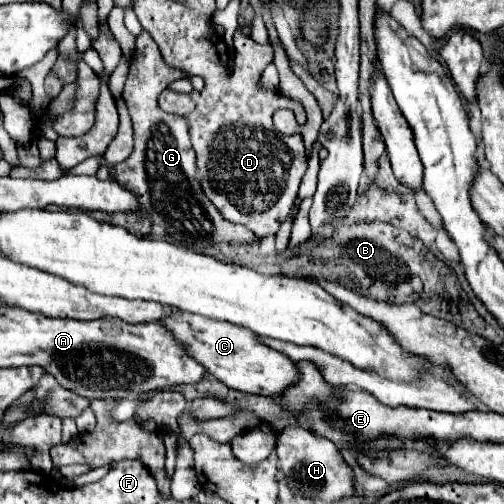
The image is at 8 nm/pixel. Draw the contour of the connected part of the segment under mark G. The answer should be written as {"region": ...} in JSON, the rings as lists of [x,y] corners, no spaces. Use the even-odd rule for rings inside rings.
{"region":[[[142,32],[136,38],[134,60],[130,64],[130,74],[122,92],[132,118],[134,150],[124,162],[114,166],[114,178],[124,190],[138,198],[148,216],[152,216],[156,224],[164,226],[174,242],[186,248],[200,250],[220,242],[254,242],[256,238],[246,226],[224,220],[220,212],[216,212],[214,204],[210,204],[210,200],[200,192],[200,182],[196,180],[196,156],[188,136],[188,120],[184,116],[166,114],[158,106],[158,94],[174,80],[186,76],[188,74],[184,70],[164,62],[152,36]]]}

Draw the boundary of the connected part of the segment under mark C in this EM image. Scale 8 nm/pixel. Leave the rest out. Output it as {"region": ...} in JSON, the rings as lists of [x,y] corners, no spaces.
{"region":[[[180,314],[176,316],[176,320],[166,320],[164,322],[166,328],[170,328],[170,332],[176,336],[176,340],[180,340],[186,348],[188,354],[198,360],[200,364],[204,364],[204,368],[208,368],[208,372],[218,378],[220,382],[224,382],[228,388],[246,392],[246,394],[260,394],[260,396],[282,396],[292,384],[298,384],[300,380],[300,372],[296,368],[296,364],[286,358],[284,354],[264,346],[258,342],[258,336],[254,332],[248,332],[248,328],[236,328],[236,324],[228,324],[228,322],[220,322],[220,320],[212,320],[212,318],[204,318],[204,316],[194,316],[194,314]]]}

